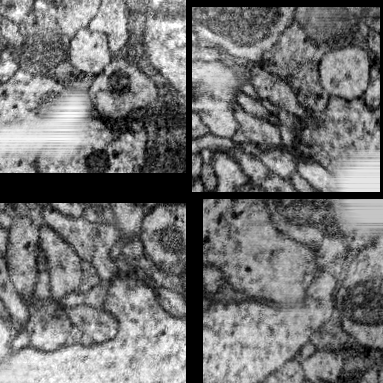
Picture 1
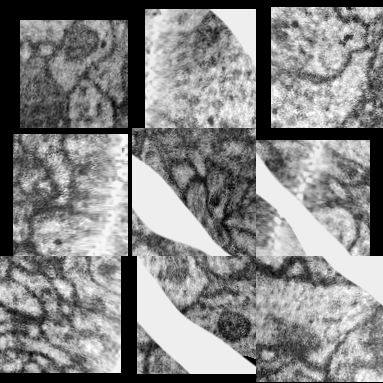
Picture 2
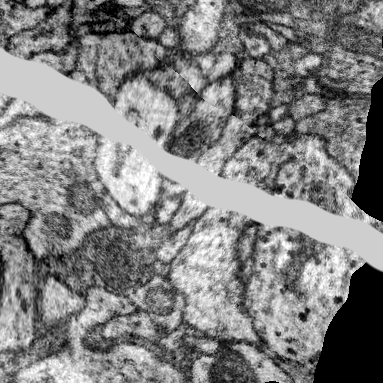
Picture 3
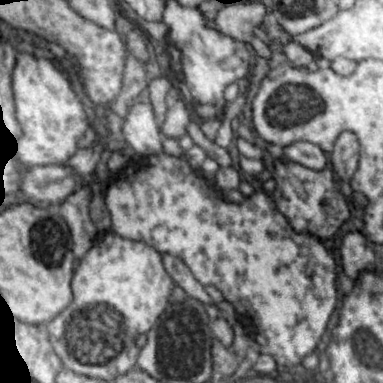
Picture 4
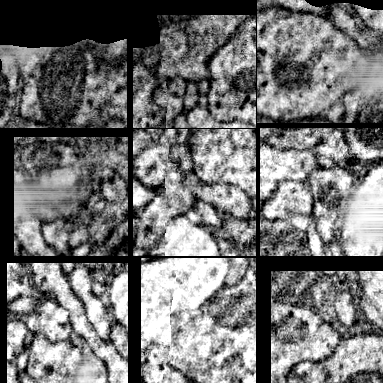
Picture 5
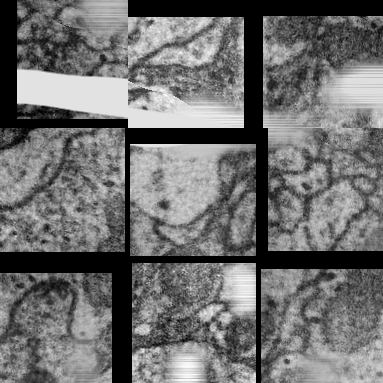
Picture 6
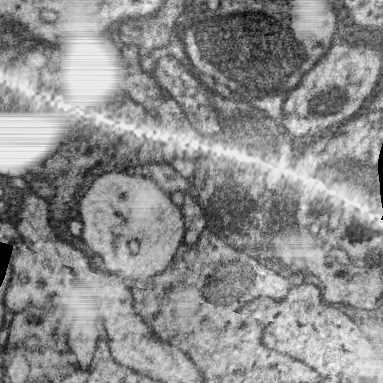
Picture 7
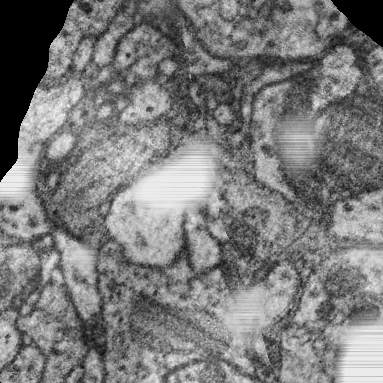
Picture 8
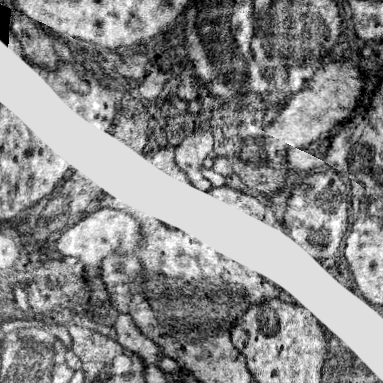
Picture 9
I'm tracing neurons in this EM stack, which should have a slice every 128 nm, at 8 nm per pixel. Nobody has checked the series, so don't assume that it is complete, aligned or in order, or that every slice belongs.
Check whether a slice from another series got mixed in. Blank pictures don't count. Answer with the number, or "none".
4

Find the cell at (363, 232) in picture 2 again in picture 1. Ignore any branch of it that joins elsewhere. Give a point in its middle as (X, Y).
(8, 67)

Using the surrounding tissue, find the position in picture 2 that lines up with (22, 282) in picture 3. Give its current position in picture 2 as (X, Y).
(220, 287)

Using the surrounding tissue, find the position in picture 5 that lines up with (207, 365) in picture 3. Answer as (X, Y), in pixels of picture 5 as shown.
(375, 143)

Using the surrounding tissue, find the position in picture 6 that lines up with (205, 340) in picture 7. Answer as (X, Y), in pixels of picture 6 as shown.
(75, 187)

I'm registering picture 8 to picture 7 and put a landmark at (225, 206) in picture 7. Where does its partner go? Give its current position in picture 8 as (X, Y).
(241, 242)

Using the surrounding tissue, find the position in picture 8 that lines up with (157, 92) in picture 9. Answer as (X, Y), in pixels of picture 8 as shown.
(203, 96)

